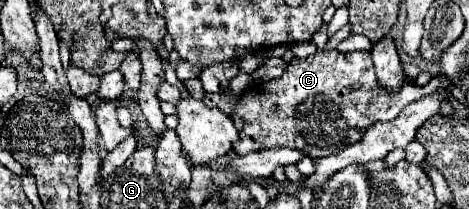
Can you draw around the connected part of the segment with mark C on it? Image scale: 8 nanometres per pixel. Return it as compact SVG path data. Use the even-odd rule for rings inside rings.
M318 50L308 58L294 58L280 78L270 82L254 82L236 102L236 112L244 120L244 130L234 142L234 150L244 156L250 152L270 150L276 146L304 150L310 158L324 154L338 154L344 146L352 146L372 122L386 122L396 118L410 102L434 92L444 78L432 78L430 84L418 88L404 82L398 92L388 92L380 86L370 52L340 52Z

